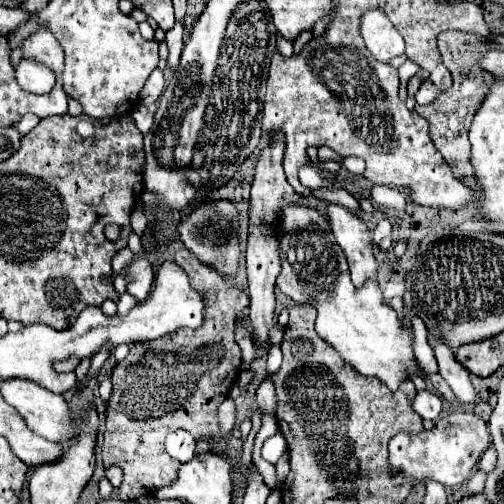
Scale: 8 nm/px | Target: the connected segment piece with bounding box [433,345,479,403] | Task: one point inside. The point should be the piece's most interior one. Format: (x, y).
(458, 377)

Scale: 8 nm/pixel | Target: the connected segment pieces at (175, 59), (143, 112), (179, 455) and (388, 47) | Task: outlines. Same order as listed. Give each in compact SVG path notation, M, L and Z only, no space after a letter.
M181 21L175 23L175 27L167 33L167 47L169 47L169 59L167 59L167 65L171 69L177 67L179 63L179 55L183 51L183 31L185 31L185 25Z
M143 105L137 107L137 111L133 113L133 119L135 119L137 127L139 127L143 133L147 133L147 131L151 129L151 125L153 125L153 117L149 115L149 111L147 111Z
M173 431L165 439L167 453L179 463L189 463L195 457L195 439L187 431Z
M381 9L365 11L361 15L359 31L365 47L377 61L387 63L391 57L405 51L405 41L401 33L393 27L393 23L389 23L389 17Z

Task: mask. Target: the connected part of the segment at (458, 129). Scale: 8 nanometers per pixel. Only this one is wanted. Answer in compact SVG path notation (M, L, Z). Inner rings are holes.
M445 31L437 37L439 53L443 57L445 67L453 75L453 87L441 93L433 103L429 105L415 105L414 110L429 121L429 135L437 151L445 157L449 167L453 169L453 175L457 179L469 179L473 177L473 165L471 165L471 147L469 147L469 137L467 131L471 127L473 115L479 111L483 97L489 91L491 85L491 75L483 71L477 65L477 53L485 51L485 37L475 35L475 33L461 33L461 31Z

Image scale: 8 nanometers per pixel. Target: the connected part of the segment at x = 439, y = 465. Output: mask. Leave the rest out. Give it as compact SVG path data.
M453 411L451 415L439 419L433 429L421 431L419 435L399 433L389 441L389 461L395 471L397 483L403 483L405 477L413 477L415 483L427 477L443 483L445 487L459 487L463 485L469 475L473 473L475 465L479 463L481 455L489 449L491 435L487 423L467 411Z

